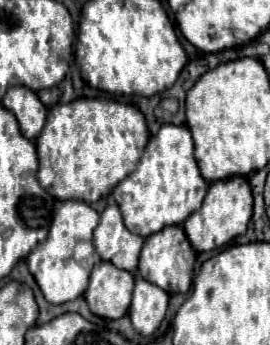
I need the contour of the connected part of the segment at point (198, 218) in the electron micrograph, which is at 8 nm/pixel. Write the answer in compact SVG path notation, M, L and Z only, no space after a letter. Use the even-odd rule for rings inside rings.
M234 175L234 177L210 183L210 189L208 189L208 195L206 195L202 207L184 221L186 235L188 235L190 243L194 245L194 249L212 251L212 249L218 249L218 247L230 243L234 237L244 235L248 229L248 223L252 219L252 203L254 203L254 199L252 199L250 185L248 185L246 177L242 177L242 175Z

